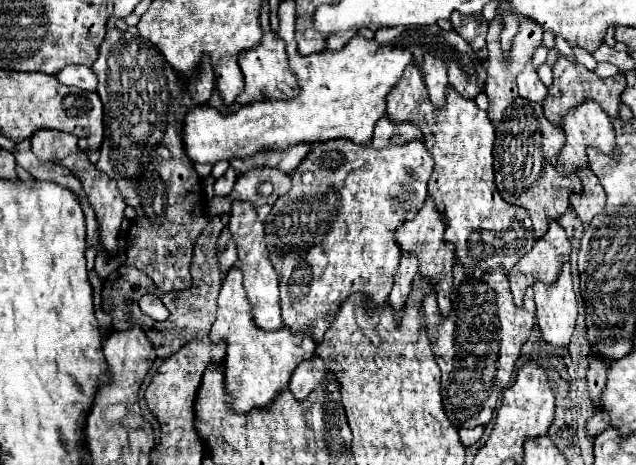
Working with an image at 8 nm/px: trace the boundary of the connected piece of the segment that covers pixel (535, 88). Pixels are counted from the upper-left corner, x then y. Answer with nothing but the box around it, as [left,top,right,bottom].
[518,63,546,103]

